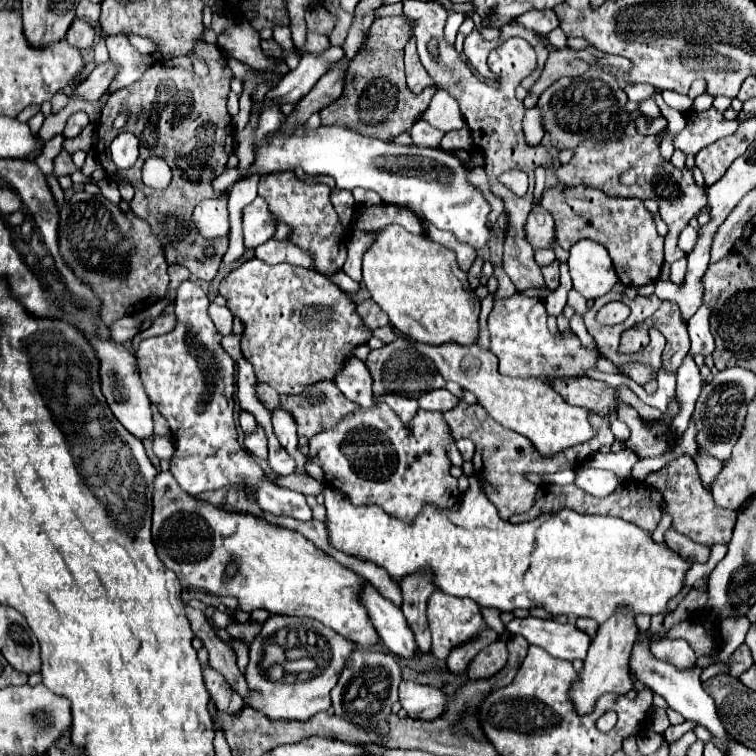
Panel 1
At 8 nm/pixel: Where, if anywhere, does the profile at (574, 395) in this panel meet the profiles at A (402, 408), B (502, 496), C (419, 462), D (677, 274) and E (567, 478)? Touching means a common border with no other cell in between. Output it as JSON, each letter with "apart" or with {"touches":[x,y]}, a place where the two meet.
{"A":"apart","B":{"touches":[598,412]},"C":"apart","D":"apart","E":"apart"}

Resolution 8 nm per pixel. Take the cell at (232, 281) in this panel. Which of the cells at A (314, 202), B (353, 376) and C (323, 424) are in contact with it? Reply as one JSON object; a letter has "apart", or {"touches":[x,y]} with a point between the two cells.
{"A":{"touches":[322,273]},"B":{"touches":[341,366]},"C":{"touches":[308,386]}}

